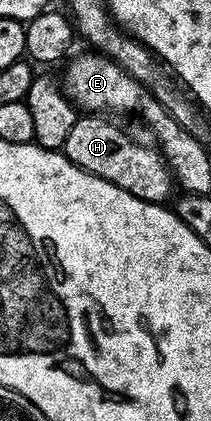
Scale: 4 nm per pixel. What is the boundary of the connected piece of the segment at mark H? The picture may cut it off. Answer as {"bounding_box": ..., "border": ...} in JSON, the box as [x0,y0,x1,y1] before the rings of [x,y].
{"bounding_box":[62,114,174,204],"border":[[[104,114],[81,115],[74,122],[74,130],[70,130],[66,138],[62,149],[64,155],[82,170],[98,178],[106,178],[106,182],[114,182],[114,186],[134,194],[134,198],[148,200],[151,204],[167,201],[167,196],[173,195],[174,177],[168,171],[164,157],[155,147],[147,148],[131,140],[112,120],[115,119]]]}

